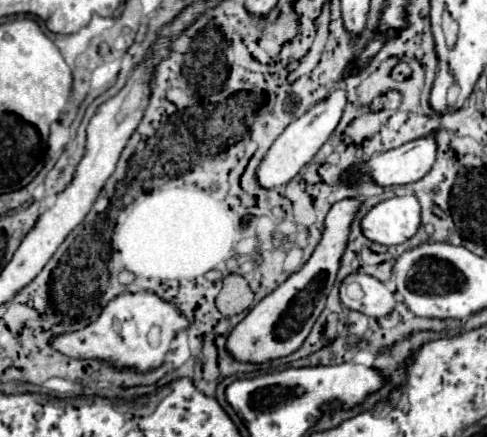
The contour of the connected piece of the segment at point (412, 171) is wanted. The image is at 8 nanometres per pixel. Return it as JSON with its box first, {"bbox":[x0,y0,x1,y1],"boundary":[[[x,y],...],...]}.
{"bbox":[346,135,436,185],"boundary":[[[436,135],[408,141],[396,149],[374,155],[358,169],[350,169],[346,179],[358,173],[370,173],[378,185],[406,185],[422,179],[436,161]]]}

